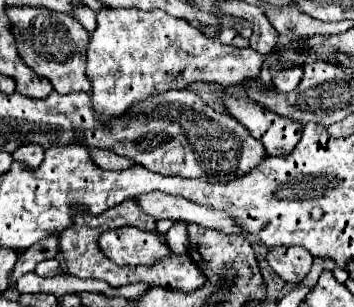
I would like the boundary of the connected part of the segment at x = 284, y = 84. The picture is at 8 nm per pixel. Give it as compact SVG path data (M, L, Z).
M291 66L291 68L283 68L273 76L273 86L279 92L291 92L295 90L295 86L301 82L303 78L303 68L301 66Z

